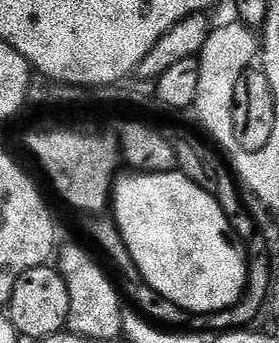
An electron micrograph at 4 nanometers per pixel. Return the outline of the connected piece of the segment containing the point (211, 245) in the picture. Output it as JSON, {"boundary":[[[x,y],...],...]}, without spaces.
{"boundary":[[[180,170],[122,174],[113,184],[111,212],[117,222],[115,231],[125,242],[131,257],[141,271],[141,278],[154,287],[167,301],[175,301],[190,315],[211,315],[235,306],[248,286],[249,257],[241,251],[229,218],[223,213],[212,191],[205,191]]]}

